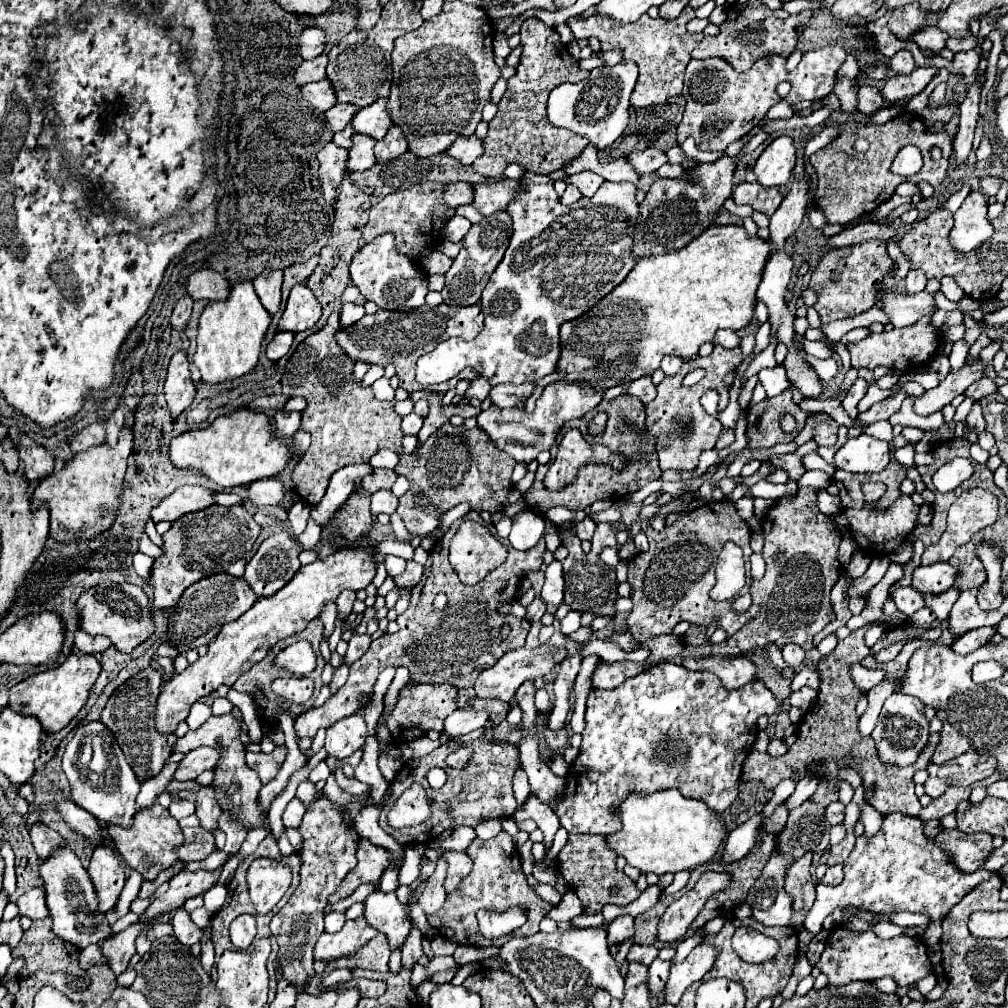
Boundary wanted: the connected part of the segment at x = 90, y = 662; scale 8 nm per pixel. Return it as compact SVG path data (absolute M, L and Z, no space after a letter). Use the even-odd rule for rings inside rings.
M71 653L59 667L47 669L43 673L31 675L11 687L9 691L9 707L19 715L33 715L39 719L47 733L61 731L85 705L91 685L95 683L101 665L95 655L87 653Z

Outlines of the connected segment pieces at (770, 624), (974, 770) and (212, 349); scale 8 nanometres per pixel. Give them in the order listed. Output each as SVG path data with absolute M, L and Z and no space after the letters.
M813 487L799 489L793 499L777 499L762 520L761 528L764 536L761 554L767 563L767 571L763 579L749 587L753 603L761 607L761 613L731 635L727 645L745 653L749 649L763 649L765 643L773 641L779 647L797 643L809 651L813 647L813 637L835 619L829 591L837 583L841 571L837 547L842 532L831 515L817 509Z
M976 751L964 753L942 765L929 763L927 765L929 779L925 783L925 793L937 799L939 795L943 795L947 785L969 786L979 779L989 777L995 771L995 767L997 767L995 759Z
M249 279L235 281L229 287L229 297L225 301L211 301L199 319L195 365L201 371L201 379L207 383L221 383L227 379L241 377L257 365L263 335L271 323L271 315L261 307L261 301Z

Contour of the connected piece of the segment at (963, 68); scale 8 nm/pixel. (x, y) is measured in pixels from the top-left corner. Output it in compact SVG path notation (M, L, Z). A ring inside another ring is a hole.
M965 51L965 53L955 53L953 55L953 69L961 75L975 75L977 65L979 65L981 57L977 55L977 51Z

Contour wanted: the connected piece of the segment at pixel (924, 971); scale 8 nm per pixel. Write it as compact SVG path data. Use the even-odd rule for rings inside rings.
M837 927L835 931L831 931L815 967L819 967L821 973L827 975L829 985L837 985L837 987L857 979L875 981L881 977L891 977L897 981L897 985L909 985L909 983L917 983L919 979L927 977L933 971L931 961L927 957L927 947L921 939L909 935L881 939L871 929L853 933L845 927Z

